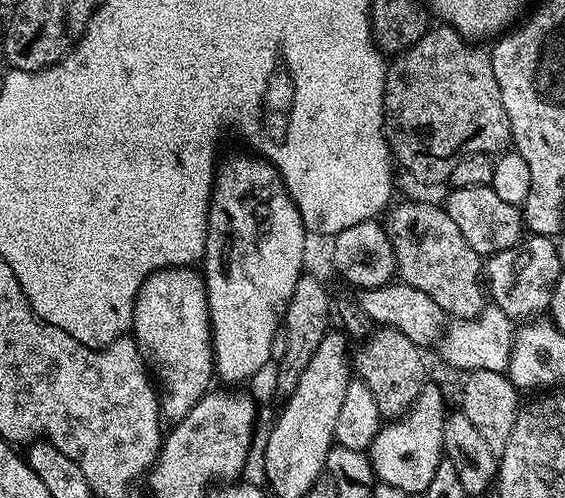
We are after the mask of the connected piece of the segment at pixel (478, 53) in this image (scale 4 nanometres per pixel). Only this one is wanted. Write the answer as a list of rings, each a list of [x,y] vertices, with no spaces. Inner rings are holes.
[[[440,22],[429,27],[427,32],[421,34],[418,39],[405,52],[399,53],[396,60],[387,65],[384,74],[384,135],[388,137],[388,147],[394,157],[395,163],[400,164],[416,180],[421,180],[424,184],[444,184],[448,176],[454,170],[454,166],[464,156],[473,156],[479,152],[489,154],[500,154],[511,145],[512,131],[510,130],[510,118],[506,118],[506,106],[502,106],[502,94],[498,90],[498,78],[494,78],[494,66],[492,57],[483,47],[469,42],[463,36],[457,34],[453,28]]]

